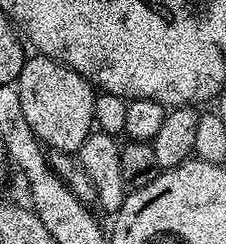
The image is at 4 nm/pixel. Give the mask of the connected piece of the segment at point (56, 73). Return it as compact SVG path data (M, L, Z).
M35 53L32 56L32 59L30 56L24 62L17 80L25 118L44 148L52 147L50 150L55 153L77 153L85 137L89 137L95 127L93 105L97 94L96 88L92 87L85 77L81 77L81 73L77 73L67 64L58 63L56 59L51 59L48 55Z

